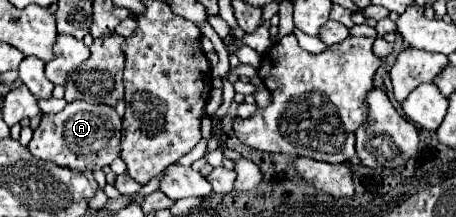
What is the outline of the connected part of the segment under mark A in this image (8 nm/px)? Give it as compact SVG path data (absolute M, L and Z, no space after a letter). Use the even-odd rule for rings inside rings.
M73 101L59 113L47 113L41 117L39 127L33 131L29 151L43 161L51 161L77 173L109 169L119 157L121 117L113 107L91 105L85 101Z

